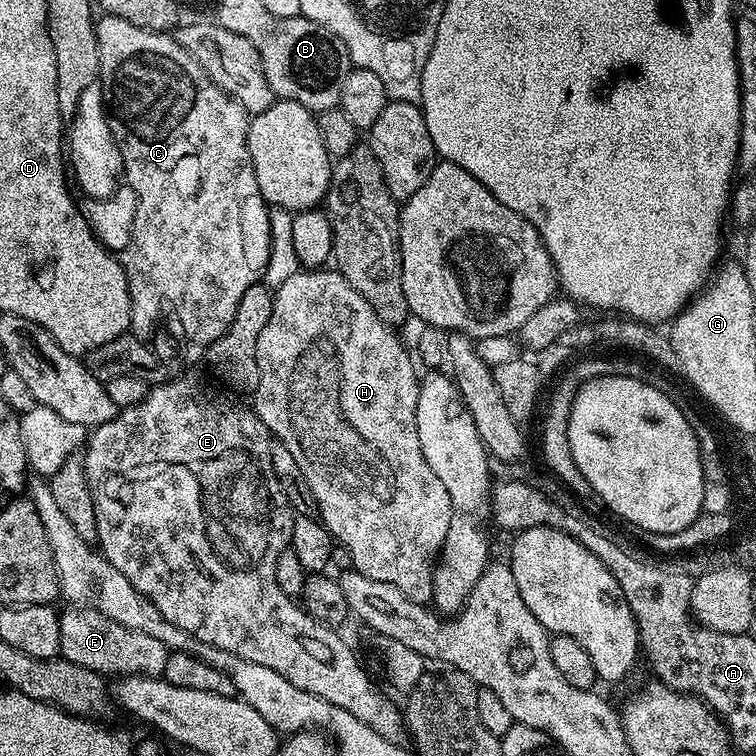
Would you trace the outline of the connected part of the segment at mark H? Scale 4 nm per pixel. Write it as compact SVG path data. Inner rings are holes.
M299 270L292 277L275 289L272 298L270 322L262 330L258 338L257 353L258 386L254 393L254 411L257 417L267 426L269 433L282 441L286 450L298 458L298 466L304 472L304 480L310 486L312 497L316 499L319 519L323 520L328 533L337 545L348 551L352 559L351 567L361 572L366 578L374 578L378 582L390 582L397 593L400 592L408 600L416 604L428 604L432 598L432 572L436 569L436 561L440 559L440 551L446 542L446 530L450 530L452 503L450 494L446 494L446 486L438 479L438 474L430 470L430 462L426 462L426 454L422 454L422 445L418 442L418 398L420 397L421 377L416 376L416 368L412 365L413 353L404 348L399 335L389 325L374 314L370 302L346 282L335 270Z

